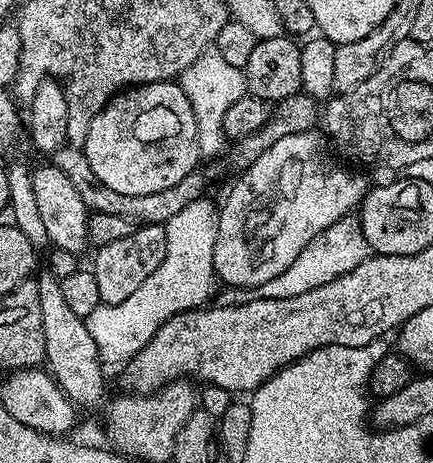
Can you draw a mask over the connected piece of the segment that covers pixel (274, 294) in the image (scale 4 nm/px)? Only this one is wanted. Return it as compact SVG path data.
M349 215L338 219L338 223L330 223L326 231L314 235L314 239L310 239L310 243L302 247L302 255L298 255L298 259L294 259L294 263L290 263L290 267L286 267L282 275L274 275L270 283L262 283L251 290L251 293L247 289L229 288L228 294L222 297L222 301L226 305L241 305L250 300L250 297L251 299L286 299L294 295L302 295L322 283L330 283L354 271L354 267L358 267L358 263L365 261L369 255L370 250L366 243L366 235L360 226L360 218Z

